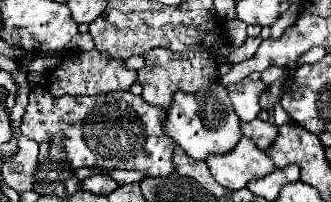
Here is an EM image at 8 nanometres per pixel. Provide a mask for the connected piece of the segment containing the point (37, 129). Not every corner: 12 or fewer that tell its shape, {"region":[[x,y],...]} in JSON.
{"region":[[30,91],[22,135],[64,133],[72,167],[174,173],[142,97]]}

